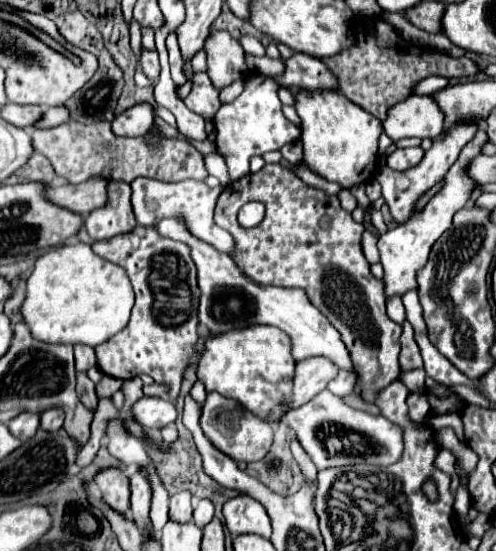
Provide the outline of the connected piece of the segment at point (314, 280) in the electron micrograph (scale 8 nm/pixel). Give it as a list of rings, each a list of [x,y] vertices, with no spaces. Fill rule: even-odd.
[[[268,163],[258,173],[250,173],[244,179],[230,183],[216,205],[214,221],[218,227],[226,229],[234,237],[232,259],[238,267],[260,285],[280,285],[280,287],[302,287],[306,289],[312,303],[330,319],[330,323],[340,331],[344,345],[350,351],[352,363],[360,375],[360,397],[364,403],[374,403],[376,395],[388,387],[392,381],[400,377],[400,335],[402,327],[394,323],[386,315],[384,305],[384,283],[374,279],[370,273],[370,265],[362,255],[360,239],[364,233],[364,225],[356,223],[348,211],[340,207],[338,197],[330,197],[324,191],[306,185],[294,171],[286,169],[280,163]],[[250,201],[260,201],[266,207],[266,215],[256,227],[242,227],[236,221],[242,205]]]

